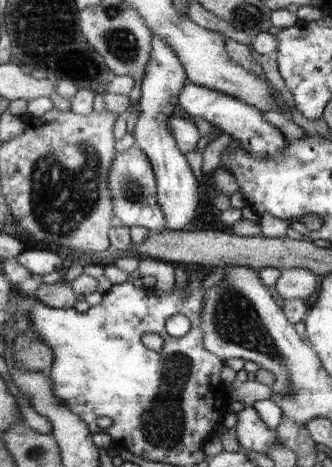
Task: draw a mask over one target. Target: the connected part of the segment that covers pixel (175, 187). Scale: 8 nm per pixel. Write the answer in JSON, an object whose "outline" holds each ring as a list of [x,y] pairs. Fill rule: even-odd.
{"outline":[[[153,32],[152,56],[145,66],[141,84],[139,100],[141,111],[135,126],[134,147],[146,152],[148,160],[152,161],[153,173],[157,182],[157,201],[160,202],[161,210],[165,212],[164,228],[167,231],[185,230],[195,220],[195,216],[197,216],[195,212],[197,212],[197,204],[199,204],[195,174],[191,172],[183,152],[173,139],[167,125],[168,119],[175,110],[175,104],[179,102],[177,96],[180,95],[187,79],[188,74],[185,72],[177,52],[173,52],[173,48]]]}

